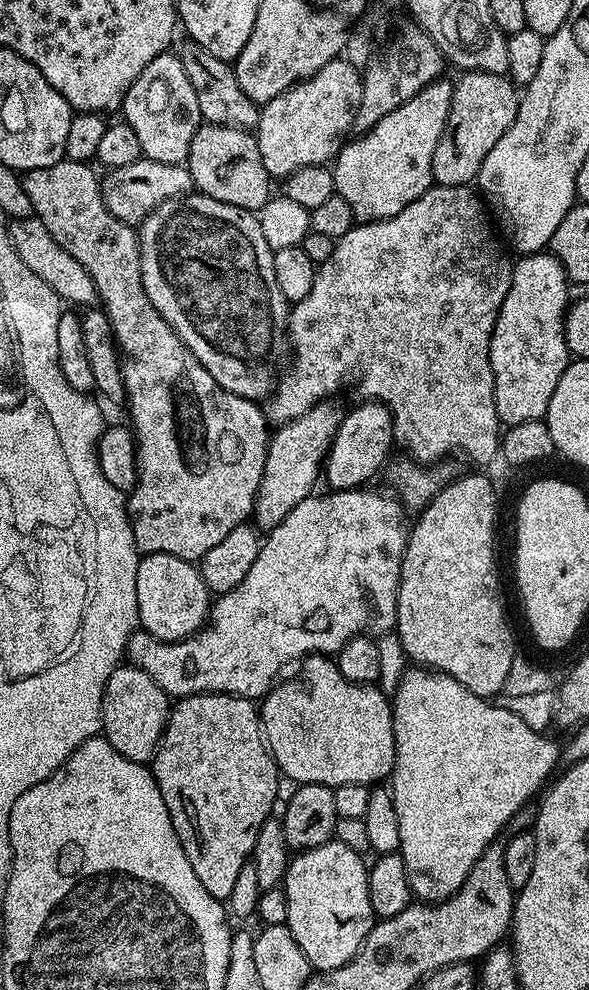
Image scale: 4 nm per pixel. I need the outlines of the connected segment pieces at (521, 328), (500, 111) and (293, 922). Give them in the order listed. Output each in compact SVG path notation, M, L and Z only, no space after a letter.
M547 251L524 254L519 259L512 265L510 290L490 338L496 416L504 426L544 420L554 386L570 363L564 337L564 318L570 307L568 275Z
M464 72L461 77L460 81L457 79L452 85L450 114L446 118L442 138L438 138L438 147L434 149L432 178L442 186L468 186L479 177L482 162L486 162L486 154L490 154L490 150L494 150L498 143L498 138L510 130L520 105L517 85L507 75L498 72Z
M335 838L327 840L317 848L297 851L289 859L284 875L283 890L288 899L288 929L294 934L302 954L312 963L313 969L321 972L333 972L335 968L346 966L358 954L364 939L370 934L374 923L370 894L368 893L368 868L365 857L359 852L342 846Z

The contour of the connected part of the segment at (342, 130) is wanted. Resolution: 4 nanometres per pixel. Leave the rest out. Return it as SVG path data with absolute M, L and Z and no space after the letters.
M344 59L326 62L318 74L278 94L278 98L270 98L260 108L254 135L258 154L262 154L262 166L266 166L269 177L286 178L306 166L327 165L335 161L344 147L353 131L354 114L358 114L362 102L361 69Z

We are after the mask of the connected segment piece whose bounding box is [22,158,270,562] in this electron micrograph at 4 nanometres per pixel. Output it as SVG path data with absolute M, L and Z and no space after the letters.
M65 158L54 162L54 166L23 173L22 179L33 217L50 230L50 238L54 238L70 258L78 258L78 262L86 266L86 274L90 274L96 287L99 307L108 316L112 339L122 357L120 373L124 376L126 405L132 415L130 427L136 442L136 484L126 496L136 551L174 554L174 558L199 562L206 550L218 546L230 530L252 516L256 491L264 473L270 421L259 403L218 386L218 382L210 378L210 370L194 358L166 318L154 310L154 302L150 302L142 286L137 229L123 224L106 210L100 193L101 177L98 172L96 176L95 171L91 163Z

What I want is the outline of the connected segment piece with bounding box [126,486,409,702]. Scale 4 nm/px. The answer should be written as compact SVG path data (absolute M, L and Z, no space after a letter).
M372 486L325 491L325 496L307 496L278 526L267 529L258 558L246 578L234 590L215 597L210 615L200 631L184 640L156 640L148 632L132 633L126 660L133 668L146 670L170 698L224 692L256 702L268 695L280 671L291 660L335 654L355 636L379 638L396 626L398 590L404 547L409 529L404 528L405 509L395 495L375 492Z

